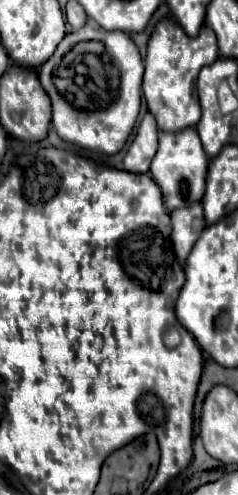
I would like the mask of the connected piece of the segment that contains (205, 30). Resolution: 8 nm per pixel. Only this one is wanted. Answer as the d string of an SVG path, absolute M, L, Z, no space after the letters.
M163 20L153 30L147 56L145 56L145 76L143 76L143 94L149 106L149 112L155 116L159 130L179 132L187 126L199 122L199 98L193 94L193 84L203 66L215 62L219 56L215 32L209 26L203 26L197 38L189 38L183 28L175 26L171 20Z

